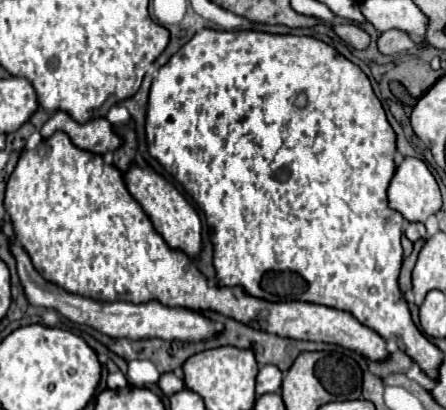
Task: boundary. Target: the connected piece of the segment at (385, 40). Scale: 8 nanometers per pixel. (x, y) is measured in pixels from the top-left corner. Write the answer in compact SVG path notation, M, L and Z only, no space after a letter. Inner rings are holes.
M391 29L391 31L385 31L385 33L379 35L377 47L383 55L395 55L395 53L401 53L401 51L407 51L407 49L415 47L415 43L409 39L407 33Z

